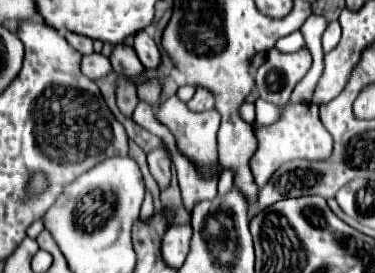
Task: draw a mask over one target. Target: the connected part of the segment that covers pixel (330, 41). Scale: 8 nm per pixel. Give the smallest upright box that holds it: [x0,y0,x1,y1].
[323,21,341,53]

